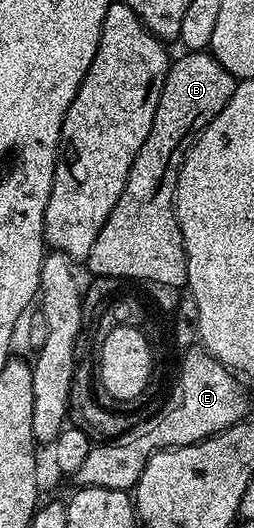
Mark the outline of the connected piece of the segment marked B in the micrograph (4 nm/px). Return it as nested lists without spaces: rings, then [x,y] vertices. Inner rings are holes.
[[[186,52],[183,55],[183,58],[175,57],[170,63],[148,140],[140,144],[140,152],[136,152],[136,160],[132,160],[128,180],[124,184],[124,192],[120,192],[116,208],[112,208],[108,220],[104,220],[104,228],[100,228],[96,244],[92,244],[92,252],[84,260],[84,266],[91,270],[91,275],[115,280],[135,278],[138,282],[155,286],[186,286],[188,260],[180,224],[174,214],[174,189],[178,187],[178,173],[182,161],[186,159],[186,151],[194,145],[203,128],[224,108],[224,104],[228,104],[236,79],[209,52]]]

